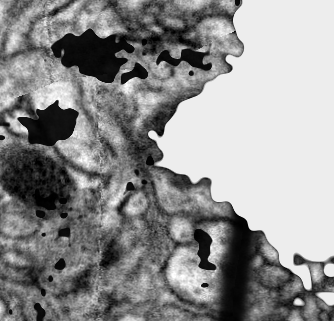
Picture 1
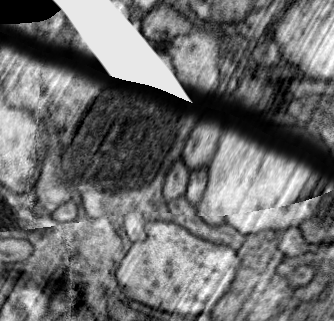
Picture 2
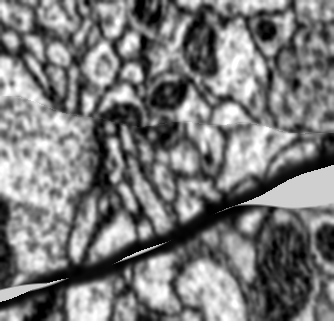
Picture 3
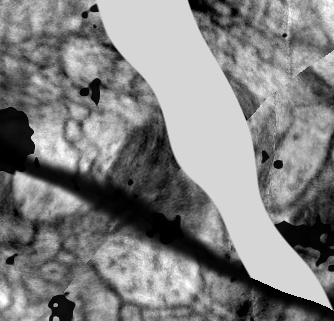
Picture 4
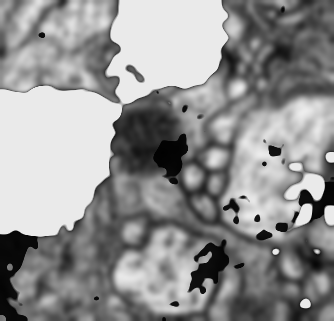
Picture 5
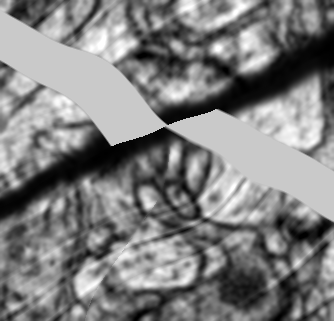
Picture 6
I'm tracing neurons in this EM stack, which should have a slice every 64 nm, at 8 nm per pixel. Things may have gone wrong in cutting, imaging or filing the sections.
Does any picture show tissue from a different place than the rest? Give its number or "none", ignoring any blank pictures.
3

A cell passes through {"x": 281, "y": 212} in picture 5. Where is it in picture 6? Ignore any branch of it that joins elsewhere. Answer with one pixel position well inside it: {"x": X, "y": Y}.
{"x": 275, "y": 125}

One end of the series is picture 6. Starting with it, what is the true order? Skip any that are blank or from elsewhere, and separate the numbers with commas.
6, 5, 1, 4, 2

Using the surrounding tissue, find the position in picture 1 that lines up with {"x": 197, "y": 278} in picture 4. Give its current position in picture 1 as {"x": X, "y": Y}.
{"x": 169, "y": 271}

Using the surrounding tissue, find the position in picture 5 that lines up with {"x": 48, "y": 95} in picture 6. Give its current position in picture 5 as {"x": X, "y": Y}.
{"x": 51, "y": 27}

